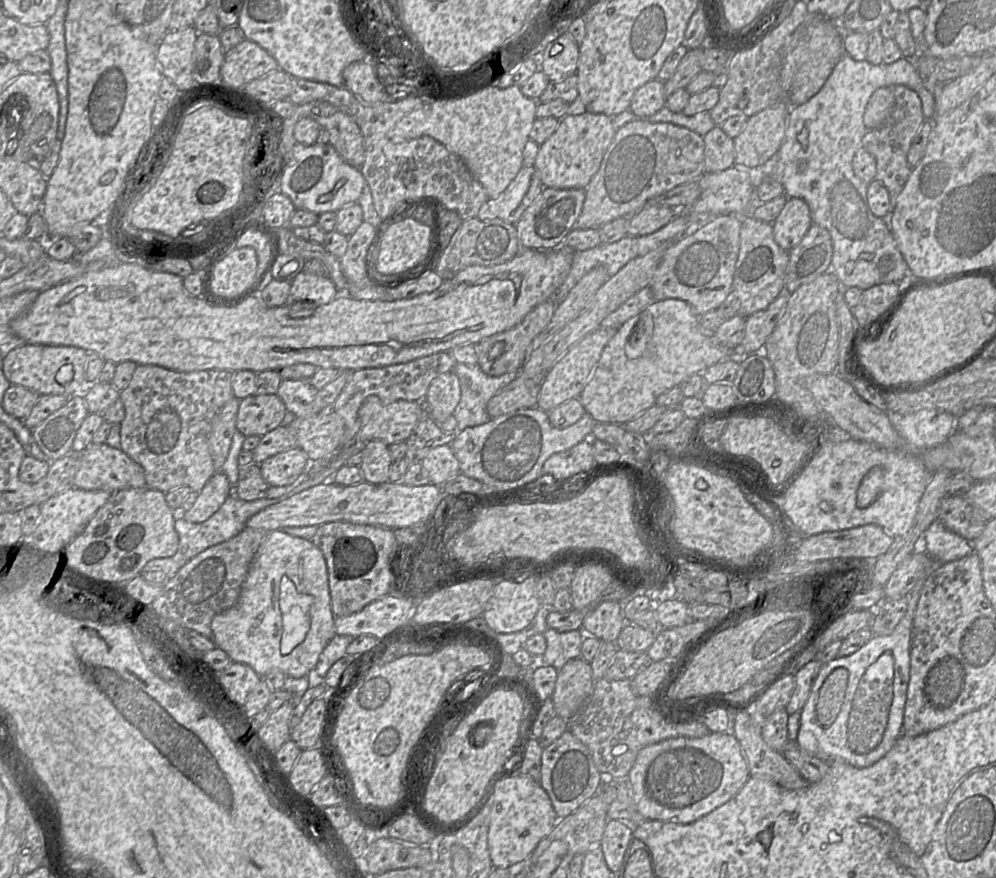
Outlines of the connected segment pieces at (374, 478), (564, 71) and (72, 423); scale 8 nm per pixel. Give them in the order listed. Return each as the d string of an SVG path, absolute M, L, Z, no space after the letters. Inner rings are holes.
M371 440L362 449L363 461L360 465L364 481L371 484L389 482L392 464L389 446L381 440Z
M567 33L550 42L542 53L542 72L551 82L561 82L576 73L579 45Z
M77 393L70 396L64 406L32 429L33 439L50 462L72 451L77 431L88 414L83 393Z

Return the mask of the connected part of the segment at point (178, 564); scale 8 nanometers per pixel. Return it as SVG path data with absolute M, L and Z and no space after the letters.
M293 488L287 494L279 498L263 498L254 501L244 501L232 494L216 513L202 523L192 523L185 520L182 516L178 516L175 520L175 530L179 536L177 552L171 557L155 558L148 561L141 573L149 570L161 570L166 574L168 579L173 578L189 560L202 551L214 545L226 542L242 532L246 528L246 522L250 517L292 495L294 495Z

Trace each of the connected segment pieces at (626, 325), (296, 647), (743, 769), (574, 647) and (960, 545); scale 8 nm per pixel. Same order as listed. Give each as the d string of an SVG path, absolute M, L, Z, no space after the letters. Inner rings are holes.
M666 299L661 301L654 301L639 315L633 316L618 327L616 334L610 339L607 345L604 347L598 364L584 387L583 391L579 395L579 400L587 414L589 414L595 422L602 423L616 423L625 424L626 422L634 419L653 405L655 405L656 399L668 390L679 386L686 378L693 374L702 374L710 366L728 358L731 355L731 350L718 344L715 341L715 334L713 337L704 335L700 330L699 325L700 316L697 315L692 307L685 301L679 299Z
M282 530L268 532L250 564L246 578L241 587L238 600L232 607L216 614L212 618L211 629L213 632L213 641L216 647L224 650L233 662L239 662L250 666L261 677L265 676L272 670L281 670L288 677L300 678L306 676L315 668L323 649L336 635L334 615L331 609L327 565L321 550L314 545L311 540L291 536L284 533Z
M732 732L648 745L640 750L628 774L634 803L645 819L681 824L692 823L730 801L750 777L742 748Z
M548 628L543 635L546 639L547 647L545 653L538 658L538 664L552 666L559 671L569 660L581 658L581 645L586 635L582 629L559 632Z
M935 519L924 532L926 553L938 564L964 558L974 552L972 543Z

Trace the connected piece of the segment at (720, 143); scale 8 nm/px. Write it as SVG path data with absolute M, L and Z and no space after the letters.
M714 126L703 140L705 173L721 172L735 165L734 141L720 126Z

